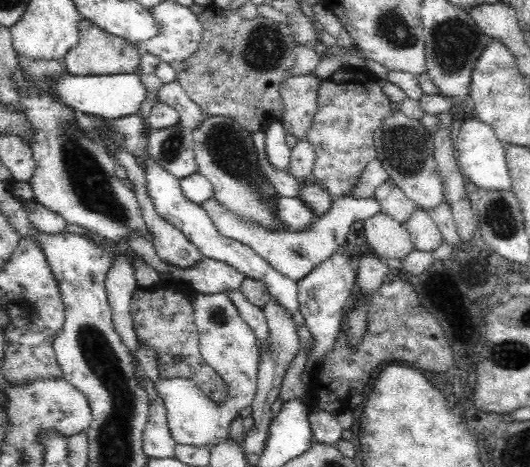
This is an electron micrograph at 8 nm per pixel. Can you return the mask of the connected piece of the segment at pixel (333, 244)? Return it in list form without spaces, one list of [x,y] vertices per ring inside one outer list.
[[[214,196],[205,200],[200,206],[207,212],[215,228],[223,236],[241,242],[244,246],[249,246],[275,270],[295,281],[305,278],[316,266],[325,262],[337,250],[342,249],[345,246],[346,229],[350,228],[355,221],[366,221],[375,214],[381,213],[381,205],[374,196],[367,196],[367,198],[339,197],[332,200],[327,212],[322,214],[313,226],[293,232],[276,228],[267,230],[259,226],[258,222],[237,216],[223,204],[219,204]]]

